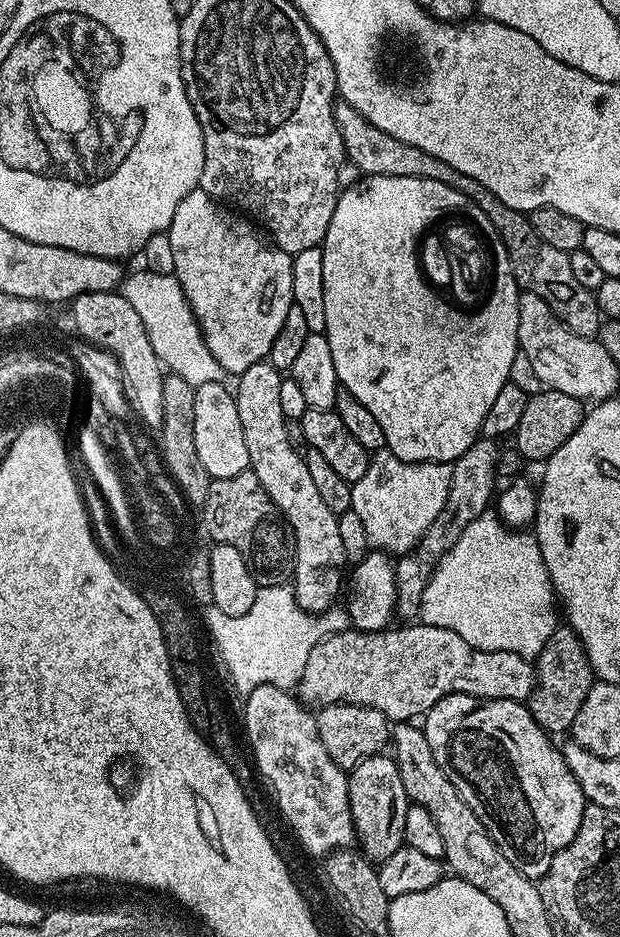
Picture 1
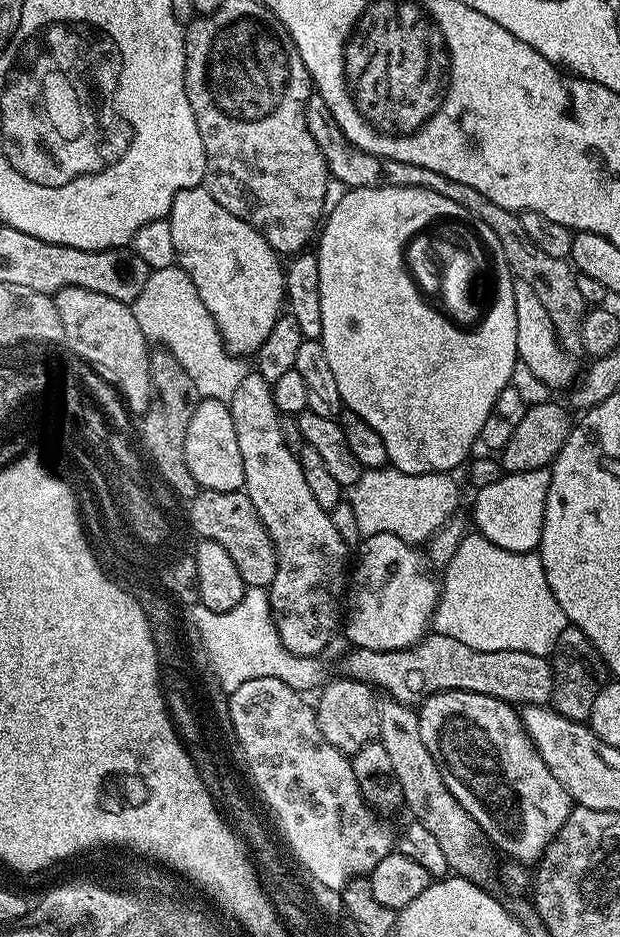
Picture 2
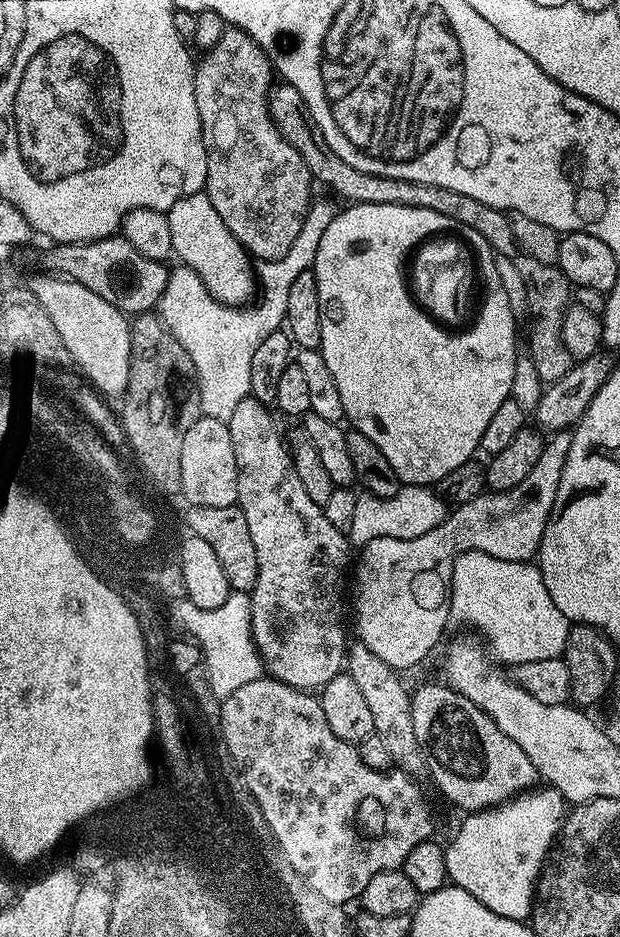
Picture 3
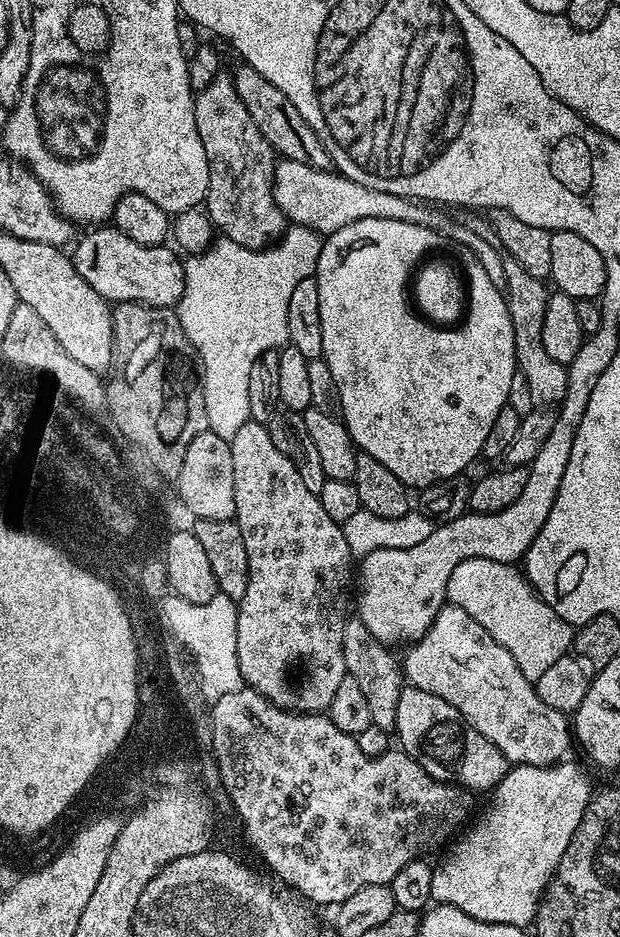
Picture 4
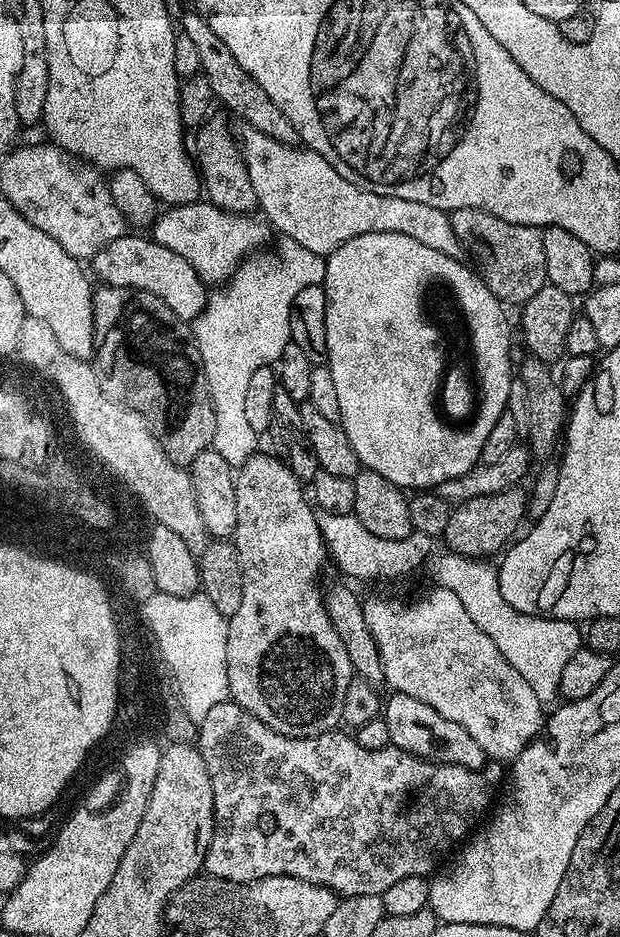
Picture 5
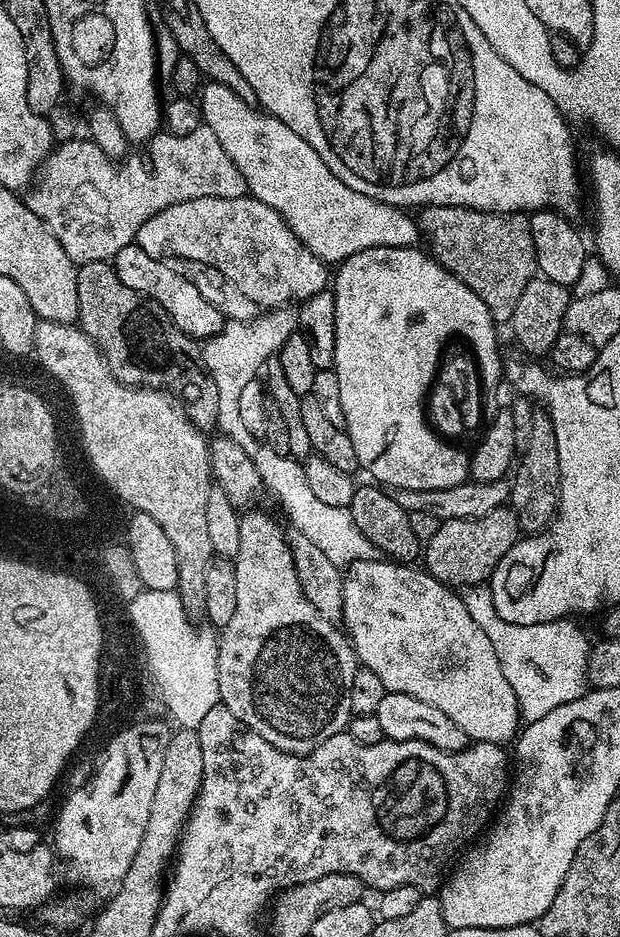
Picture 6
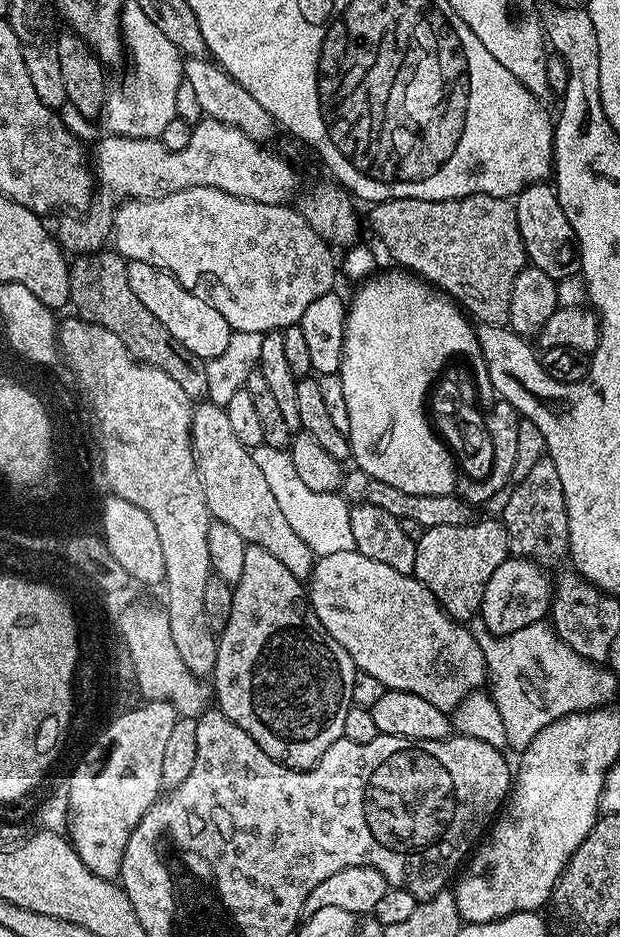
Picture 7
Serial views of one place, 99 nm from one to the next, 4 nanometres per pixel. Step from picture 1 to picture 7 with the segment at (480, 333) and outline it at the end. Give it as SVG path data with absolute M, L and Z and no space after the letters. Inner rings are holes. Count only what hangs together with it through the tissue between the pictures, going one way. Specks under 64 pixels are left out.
M395 270L396 272L384 272L373 275L371 278L363 281L356 292L356 297L350 300L346 308L344 318L344 353L340 363L339 375L342 378L342 390L346 393L346 410L350 414L350 430L348 431L348 441L352 447L351 459L356 460L355 467L361 472L370 474L370 478L378 478L381 482L387 482L388 485L396 487L397 490L406 490L406 494L442 494L443 496L453 495L458 488L458 469L452 453L448 451L447 444L440 439L430 423L429 413L420 405L420 396L424 396L424 388L428 388L428 380L432 380L432 372L452 356L452 352L464 352L468 360L472 360L476 368L476 380L480 380L480 396L484 396L481 402L481 409L487 410L496 403L498 397L490 382L490 374L486 370L486 362L482 358L480 343L476 337L476 328L473 321L469 319L463 308L452 299L451 296L445 296L439 288L428 283L427 280L419 275L413 274L407 270Z

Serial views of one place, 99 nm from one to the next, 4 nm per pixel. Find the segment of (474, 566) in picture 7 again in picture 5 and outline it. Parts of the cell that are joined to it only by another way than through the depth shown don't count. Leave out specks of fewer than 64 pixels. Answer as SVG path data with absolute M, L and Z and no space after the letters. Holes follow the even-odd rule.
M520 486L507 488L498 494L470 498L455 505L451 509L442 537L442 543L449 548L449 553L469 558L492 558L496 551L499 553L507 549L513 537L521 531L520 523L528 516L529 493L525 489L523 492L522 489Z

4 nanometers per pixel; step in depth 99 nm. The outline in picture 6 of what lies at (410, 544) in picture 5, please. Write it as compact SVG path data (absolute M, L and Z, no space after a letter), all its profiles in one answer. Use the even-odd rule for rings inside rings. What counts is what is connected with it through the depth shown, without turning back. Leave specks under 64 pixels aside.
M267 446L257 447L254 459L261 485L276 494L289 522L296 527L295 531L314 542L314 546L320 547L326 553L326 558L330 558L330 562L347 566L354 562L377 559L376 547L370 542L370 538L366 538L366 534L362 534L362 530L358 530L358 526L354 526L351 511L325 506L310 491L310 485L306 483L306 470L301 461L290 458L287 454L278 454Z

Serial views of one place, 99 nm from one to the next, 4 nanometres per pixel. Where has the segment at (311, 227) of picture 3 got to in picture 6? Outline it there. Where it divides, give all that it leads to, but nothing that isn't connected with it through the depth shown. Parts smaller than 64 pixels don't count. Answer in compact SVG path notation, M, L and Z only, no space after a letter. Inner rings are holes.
M291 307L261 311L253 320L232 320L225 323L224 329L203 341L204 364L212 375L214 386L218 386L218 428L227 439L238 442L238 446L248 456L255 457L258 447L257 437L246 430L242 414L238 414L238 398L242 389L261 375L264 363L279 353L282 342L297 331L298 316Z

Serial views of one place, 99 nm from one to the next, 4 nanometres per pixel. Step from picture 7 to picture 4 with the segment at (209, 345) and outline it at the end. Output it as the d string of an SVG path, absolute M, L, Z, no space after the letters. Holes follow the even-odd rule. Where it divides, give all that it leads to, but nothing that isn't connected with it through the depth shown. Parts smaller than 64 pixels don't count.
M96 226L85 232L88 233L81 240L79 237L71 249L72 264L78 274L98 290L103 300L113 305L138 302L170 309L180 303L184 289L184 260L175 251L172 253L168 246L138 245L115 226Z

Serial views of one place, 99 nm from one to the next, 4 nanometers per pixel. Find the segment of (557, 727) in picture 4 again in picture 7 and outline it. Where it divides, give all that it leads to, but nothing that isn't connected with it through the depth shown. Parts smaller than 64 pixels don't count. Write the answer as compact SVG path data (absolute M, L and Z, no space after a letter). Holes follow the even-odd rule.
M342 550L342 554L317 559L306 584L306 595L318 622L322 622L330 638L350 654L359 671L378 678L385 689L418 694L418 698L426 698L426 702L438 706L438 710L451 714L471 692L485 687L484 652L473 629L449 618L434 594L430 594L415 575L403 576L382 562L374 562L374 558L366 558L366 554Z

